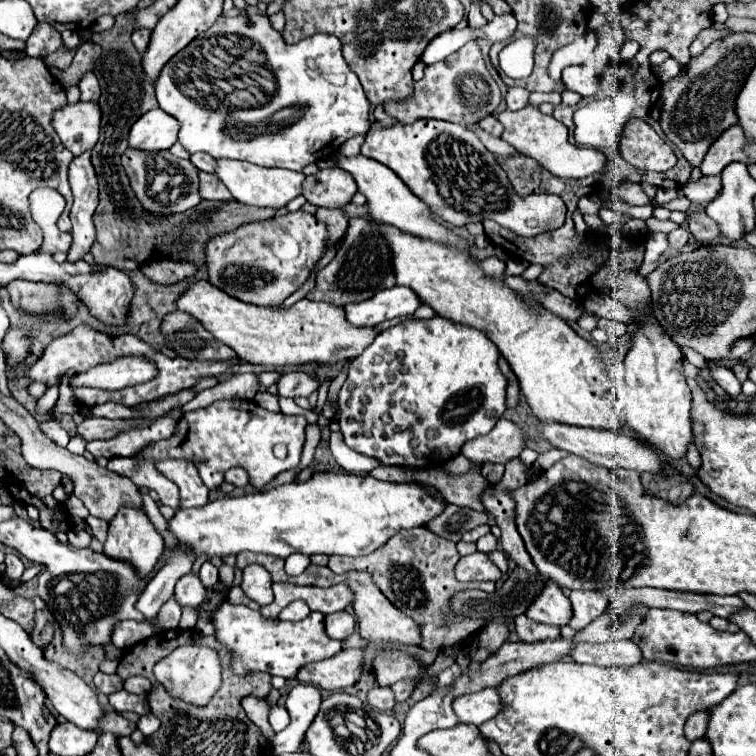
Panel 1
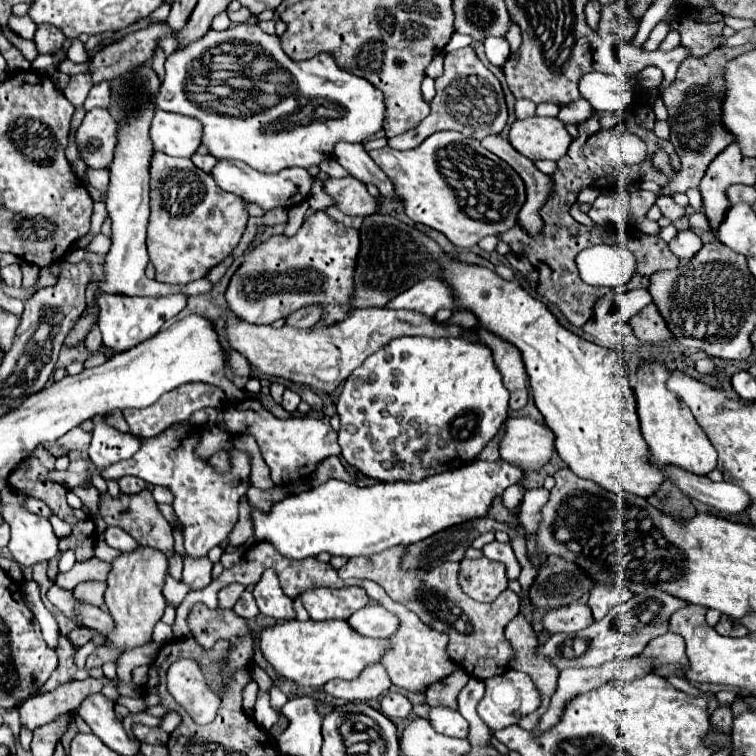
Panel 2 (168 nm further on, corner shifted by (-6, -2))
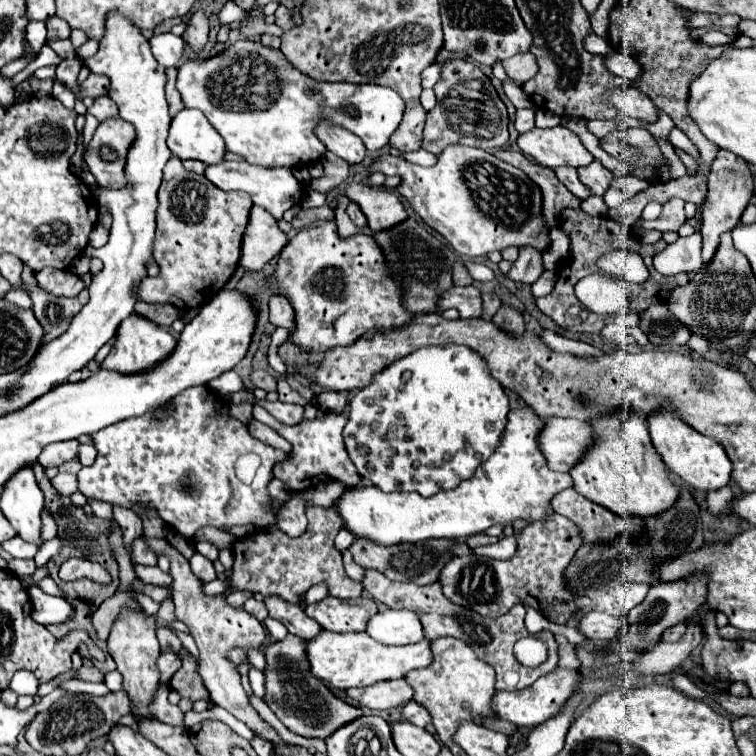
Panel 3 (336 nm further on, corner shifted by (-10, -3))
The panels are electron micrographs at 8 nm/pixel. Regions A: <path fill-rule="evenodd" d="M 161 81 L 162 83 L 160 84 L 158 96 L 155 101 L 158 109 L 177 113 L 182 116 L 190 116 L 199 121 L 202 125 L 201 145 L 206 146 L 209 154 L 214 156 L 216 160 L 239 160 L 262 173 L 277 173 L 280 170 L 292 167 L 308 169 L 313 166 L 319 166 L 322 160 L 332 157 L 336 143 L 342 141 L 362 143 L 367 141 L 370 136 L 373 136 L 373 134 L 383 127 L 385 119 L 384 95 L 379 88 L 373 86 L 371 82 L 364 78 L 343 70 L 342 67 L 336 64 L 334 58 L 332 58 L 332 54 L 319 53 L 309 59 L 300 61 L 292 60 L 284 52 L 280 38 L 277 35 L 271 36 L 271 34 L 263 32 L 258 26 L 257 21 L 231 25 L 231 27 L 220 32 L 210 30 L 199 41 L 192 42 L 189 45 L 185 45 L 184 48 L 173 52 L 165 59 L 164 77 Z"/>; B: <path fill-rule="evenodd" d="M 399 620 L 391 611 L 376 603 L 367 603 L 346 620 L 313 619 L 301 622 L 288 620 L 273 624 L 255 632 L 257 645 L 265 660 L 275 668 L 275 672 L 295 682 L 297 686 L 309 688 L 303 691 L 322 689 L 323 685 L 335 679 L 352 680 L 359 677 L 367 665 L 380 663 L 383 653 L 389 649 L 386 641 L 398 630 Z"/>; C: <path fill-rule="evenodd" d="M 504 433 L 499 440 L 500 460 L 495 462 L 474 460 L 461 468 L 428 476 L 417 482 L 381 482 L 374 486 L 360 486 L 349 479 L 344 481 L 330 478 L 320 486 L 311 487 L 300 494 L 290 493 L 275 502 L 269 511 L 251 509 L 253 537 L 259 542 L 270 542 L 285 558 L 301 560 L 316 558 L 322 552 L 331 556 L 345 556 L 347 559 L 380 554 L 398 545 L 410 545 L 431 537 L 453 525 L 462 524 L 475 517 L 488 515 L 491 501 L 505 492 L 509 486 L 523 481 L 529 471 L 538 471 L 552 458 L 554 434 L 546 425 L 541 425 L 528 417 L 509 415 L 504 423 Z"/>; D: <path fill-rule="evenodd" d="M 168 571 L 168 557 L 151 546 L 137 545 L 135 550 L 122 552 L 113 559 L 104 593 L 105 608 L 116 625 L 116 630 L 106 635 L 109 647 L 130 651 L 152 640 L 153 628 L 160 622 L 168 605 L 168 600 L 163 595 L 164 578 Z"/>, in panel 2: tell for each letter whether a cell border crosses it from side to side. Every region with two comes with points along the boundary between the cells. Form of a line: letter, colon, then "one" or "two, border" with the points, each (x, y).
A: one
B: two, border (347, 621), (361, 635), (385, 639)
C: two, border (500, 459), (514, 464), (526, 472)
D: one

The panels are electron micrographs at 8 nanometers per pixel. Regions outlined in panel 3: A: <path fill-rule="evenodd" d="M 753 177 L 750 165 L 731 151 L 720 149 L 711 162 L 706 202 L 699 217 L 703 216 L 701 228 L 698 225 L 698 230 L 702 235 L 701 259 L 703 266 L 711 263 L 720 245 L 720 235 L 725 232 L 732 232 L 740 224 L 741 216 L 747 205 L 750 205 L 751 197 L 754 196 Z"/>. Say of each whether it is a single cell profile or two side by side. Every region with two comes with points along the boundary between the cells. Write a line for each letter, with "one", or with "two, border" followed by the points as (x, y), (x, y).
A: one

